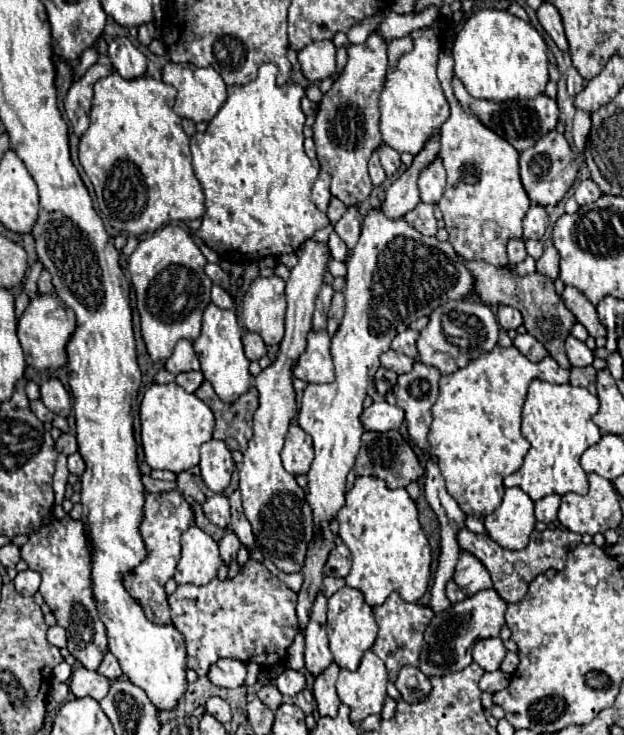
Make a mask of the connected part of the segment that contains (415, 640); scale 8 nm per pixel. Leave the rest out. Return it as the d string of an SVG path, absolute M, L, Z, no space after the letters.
M392 592L386 600L386 604L380 604L374 610L374 618L380 626L378 638L372 646L372 652L382 658L382 662L388 668L388 680L394 682L398 678L398 672L402 666L418 666L420 660L420 648L422 648L422 634L434 617L434 612L424 604L406 604L398 592Z

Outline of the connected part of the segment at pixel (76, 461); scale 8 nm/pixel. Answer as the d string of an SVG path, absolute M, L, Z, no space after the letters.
M78 452L68 456L68 468L70 468L70 472L76 474L78 478L84 474L84 468L86 468L86 466L84 466L84 460L82 460L82 456L80 456Z

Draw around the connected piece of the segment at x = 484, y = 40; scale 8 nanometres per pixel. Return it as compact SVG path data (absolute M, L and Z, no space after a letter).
M478 10L454 40L454 72L474 98L492 102L524 100L544 92L548 82L548 46L534 26L504 12Z

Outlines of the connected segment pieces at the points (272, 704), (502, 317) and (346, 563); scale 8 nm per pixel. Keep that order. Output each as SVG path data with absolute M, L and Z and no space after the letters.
M270 684L270 686L264 686L264 688L260 688L260 692L258 692L258 698L274 712L278 706L280 706L280 702L282 702L282 694L278 692L278 688L274 686L274 684Z
M500 306L498 308L498 322L504 330L518 328L522 324L522 314L512 306Z
M344 544L334 546L334 550L328 556L328 562L324 566L324 576L348 576L350 572L350 550Z

